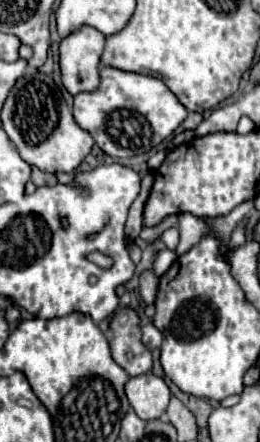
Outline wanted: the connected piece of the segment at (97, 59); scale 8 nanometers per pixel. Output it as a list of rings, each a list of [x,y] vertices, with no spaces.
[[[81,27],[61,41],[61,81],[71,95],[99,89],[99,67],[105,49],[105,35],[93,27]]]

